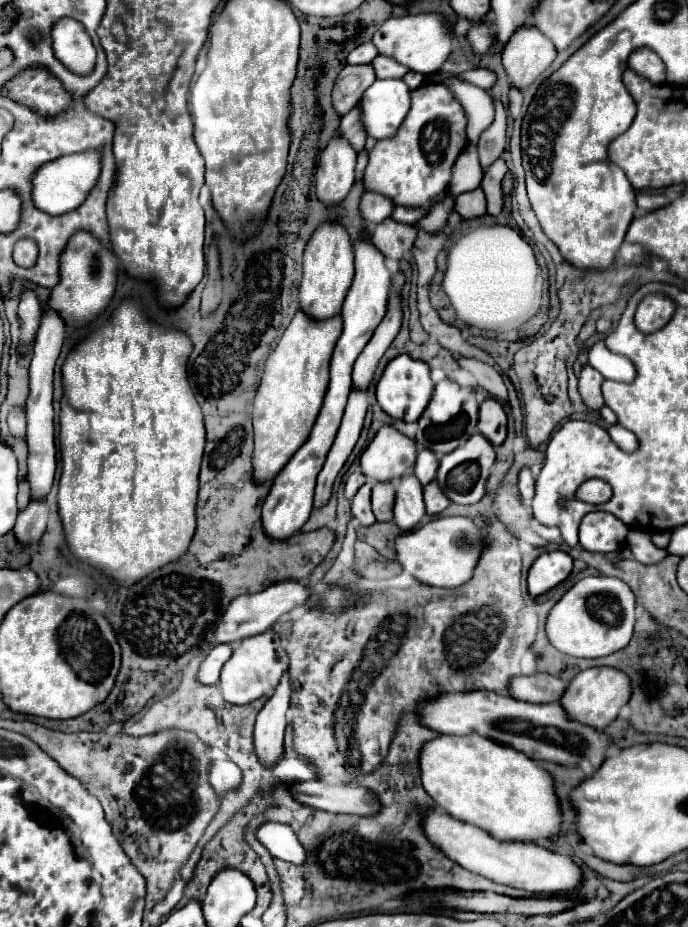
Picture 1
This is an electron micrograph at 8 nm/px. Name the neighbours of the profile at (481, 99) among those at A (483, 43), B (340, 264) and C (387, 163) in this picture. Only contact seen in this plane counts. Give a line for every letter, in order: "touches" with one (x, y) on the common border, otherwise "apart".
A: apart
B: apart
C: touches (459, 104)

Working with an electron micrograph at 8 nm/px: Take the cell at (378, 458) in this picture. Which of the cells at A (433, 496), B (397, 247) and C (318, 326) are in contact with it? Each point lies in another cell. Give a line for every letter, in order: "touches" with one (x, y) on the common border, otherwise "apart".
A: apart
B: apart
C: apart

